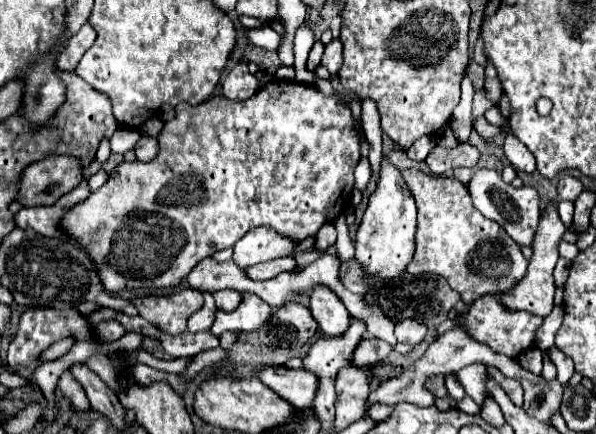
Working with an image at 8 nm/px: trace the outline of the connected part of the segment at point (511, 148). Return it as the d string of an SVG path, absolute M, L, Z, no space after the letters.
M506 135L504 139L504 155L508 159L508 163L522 171L522 173L532 173L534 167L536 167L536 161L534 161L534 155L526 149L526 145L518 139L514 139L514 135Z

